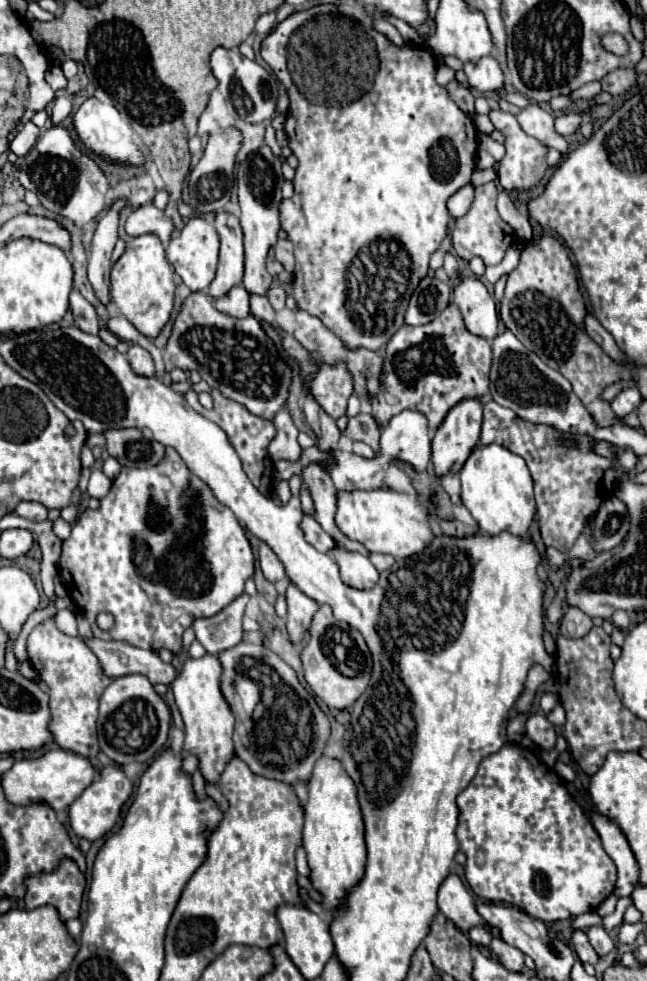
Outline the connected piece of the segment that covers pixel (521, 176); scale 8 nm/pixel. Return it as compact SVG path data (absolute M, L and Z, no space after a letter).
M494 109L494 111L490 111L490 121L504 135L504 147L506 147L506 155L498 161L498 169L496 169L496 173L498 173L498 185L504 191L526 191L526 189L538 185L542 181L546 169L548 169L548 163L546 163L548 145L544 145L538 139L526 135L522 131L522 127L518 125L516 117L510 115L510 113Z

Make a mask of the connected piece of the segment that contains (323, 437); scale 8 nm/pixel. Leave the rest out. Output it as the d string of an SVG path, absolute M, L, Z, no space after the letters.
M308 391L304 395L304 413L310 429L316 435L316 447L322 447L322 451L334 451L340 439L336 421L330 415L326 415L326 411L322 411L322 407L312 399Z

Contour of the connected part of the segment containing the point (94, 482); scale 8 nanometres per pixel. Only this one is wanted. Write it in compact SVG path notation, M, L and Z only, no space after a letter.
M92 471L90 483L88 483L88 495L96 497L96 499L102 499L108 493L110 485L112 485L112 481L102 471Z

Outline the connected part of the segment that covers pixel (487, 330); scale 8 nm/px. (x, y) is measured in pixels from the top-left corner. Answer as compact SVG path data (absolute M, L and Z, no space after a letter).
M464 277L454 287L454 303L460 307L466 329L478 337L494 339L498 333L498 309L488 287L478 277Z

